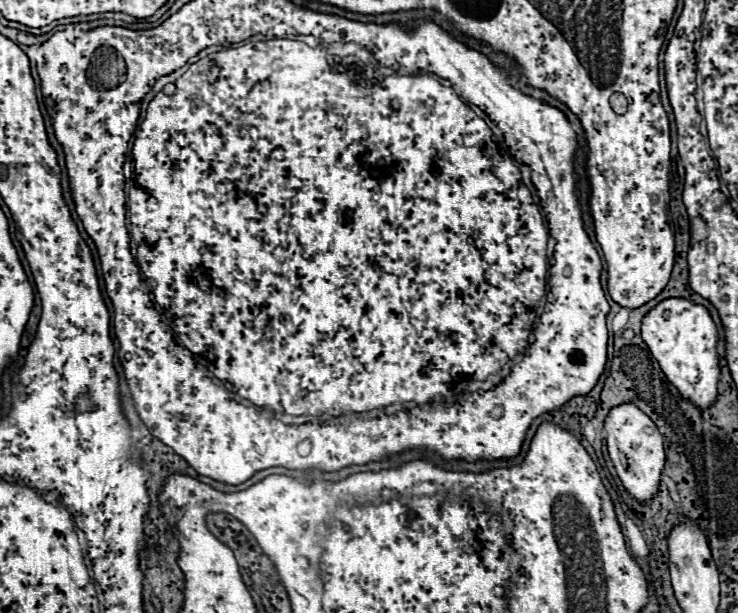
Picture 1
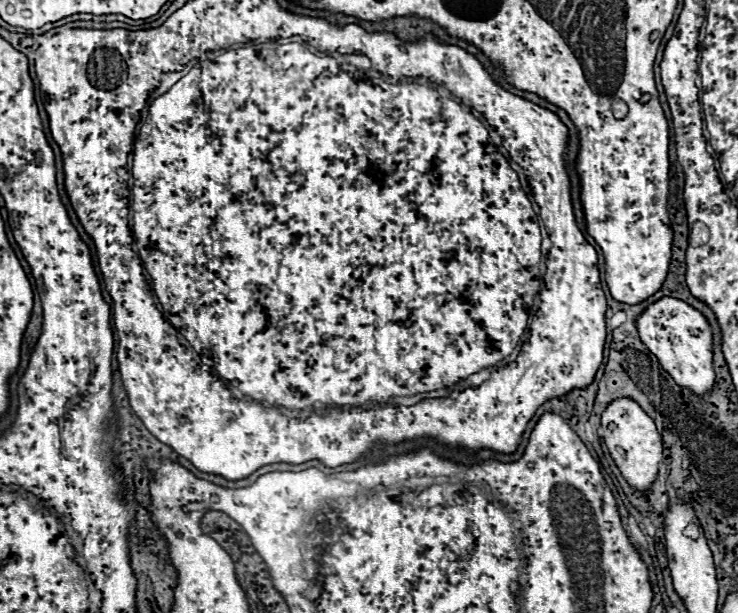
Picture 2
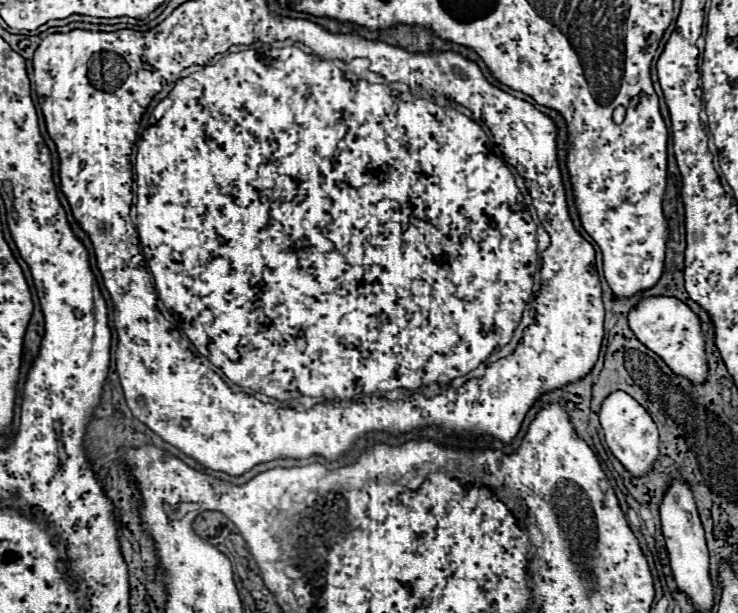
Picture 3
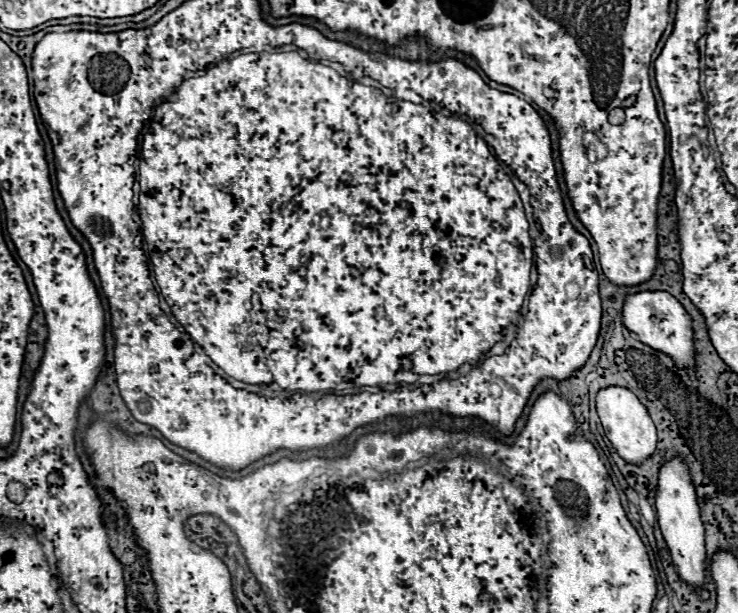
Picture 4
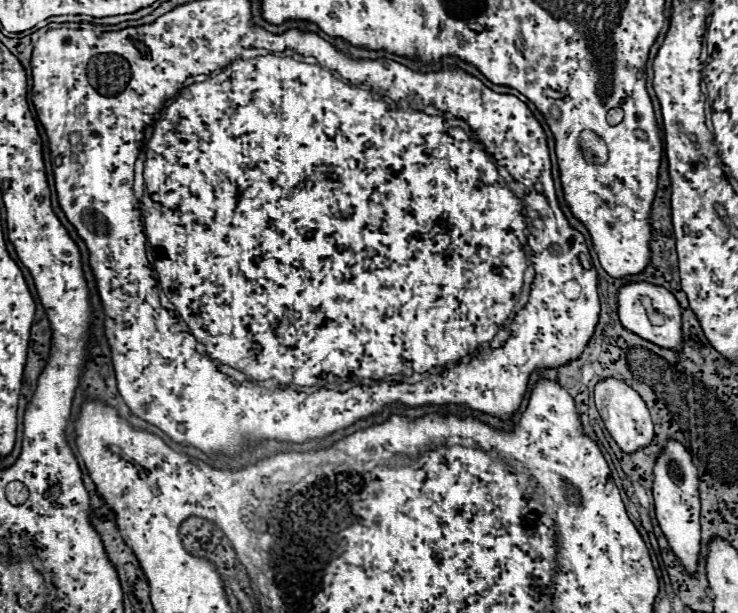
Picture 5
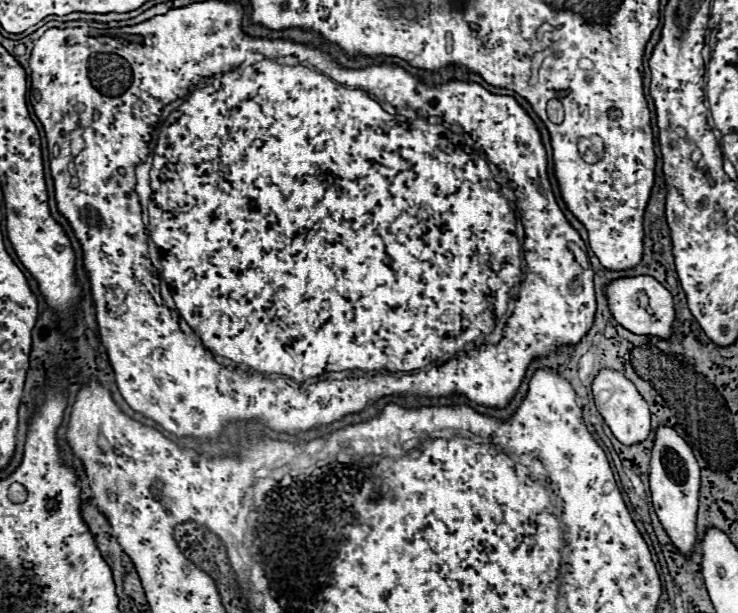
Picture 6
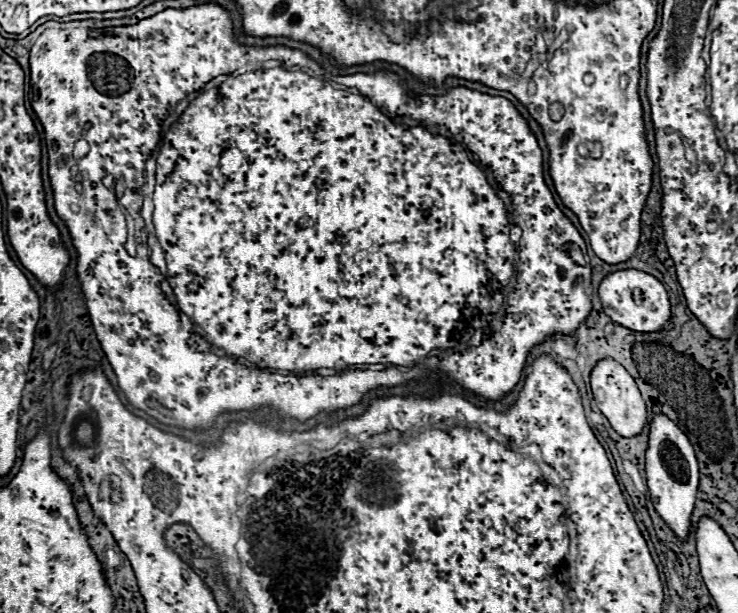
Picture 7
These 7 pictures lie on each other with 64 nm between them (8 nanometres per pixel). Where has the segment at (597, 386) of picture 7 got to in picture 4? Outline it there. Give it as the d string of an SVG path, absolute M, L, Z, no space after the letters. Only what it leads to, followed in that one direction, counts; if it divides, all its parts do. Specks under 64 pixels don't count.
M620 386L604 388L598 392L596 408L606 436L622 460L626 460L628 464L642 464L656 452L656 426L648 416L646 408L632 392Z

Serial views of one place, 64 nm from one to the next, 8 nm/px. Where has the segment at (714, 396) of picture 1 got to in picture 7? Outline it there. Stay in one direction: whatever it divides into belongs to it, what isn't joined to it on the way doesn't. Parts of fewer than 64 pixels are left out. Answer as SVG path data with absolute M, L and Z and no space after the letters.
M620 270L614 274L608 274L600 288L598 296L602 300L604 312L618 322L624 328L630 328L634 332L660 332L664 330L666 322L670 320L670 300L666 288L650 274L640 270Z

